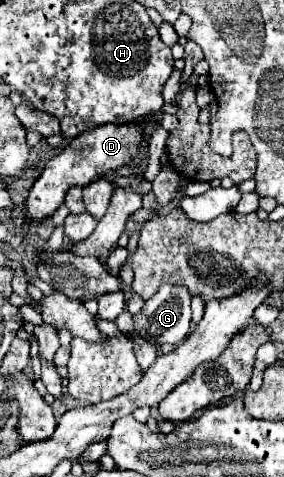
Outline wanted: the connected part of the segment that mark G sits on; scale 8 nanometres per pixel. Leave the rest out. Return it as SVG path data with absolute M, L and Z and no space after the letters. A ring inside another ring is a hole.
M163 283L159 291L145 301L143 309L133 315L133 331L139 333L145 341L153 341L157 345L163 343L179 345L187 337L189 327L191 327L191 295L181 285L177 287L177 285Z

